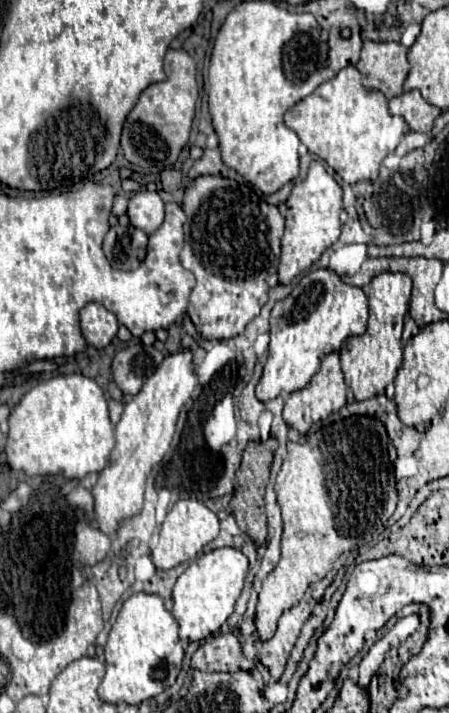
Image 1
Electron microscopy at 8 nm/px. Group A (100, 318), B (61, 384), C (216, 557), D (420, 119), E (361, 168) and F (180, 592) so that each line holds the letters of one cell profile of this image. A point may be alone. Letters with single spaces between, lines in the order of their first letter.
A
B
C F
D
E

